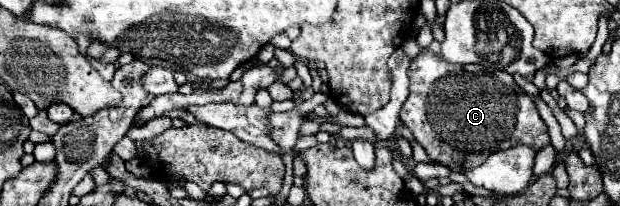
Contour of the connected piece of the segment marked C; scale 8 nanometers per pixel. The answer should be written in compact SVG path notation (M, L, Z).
M425 49L409 65L409 97L401 107L401 121L415 135L417 143L427 151L427 155L449 167L451 171L469 171L487 161L495 151L511 149L517 145L531 145L535 151L541 151L549 145L547 125L537 113L537 107L529 95L513 81L513 77L499 69L485 69L483 65L449 65L439 61L435 53Z

